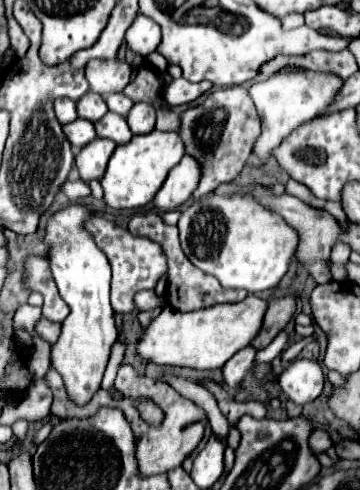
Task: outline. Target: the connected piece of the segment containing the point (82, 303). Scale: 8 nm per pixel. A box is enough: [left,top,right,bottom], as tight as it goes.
[46,204,118,404]

